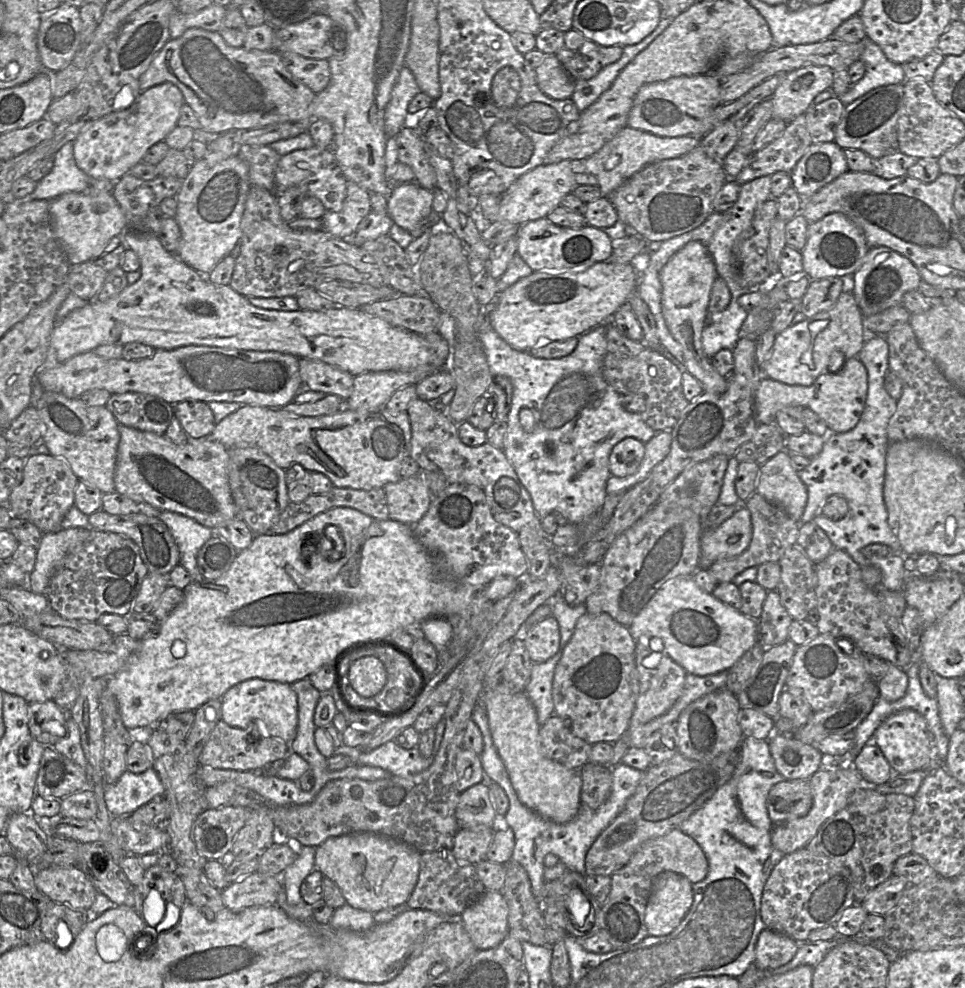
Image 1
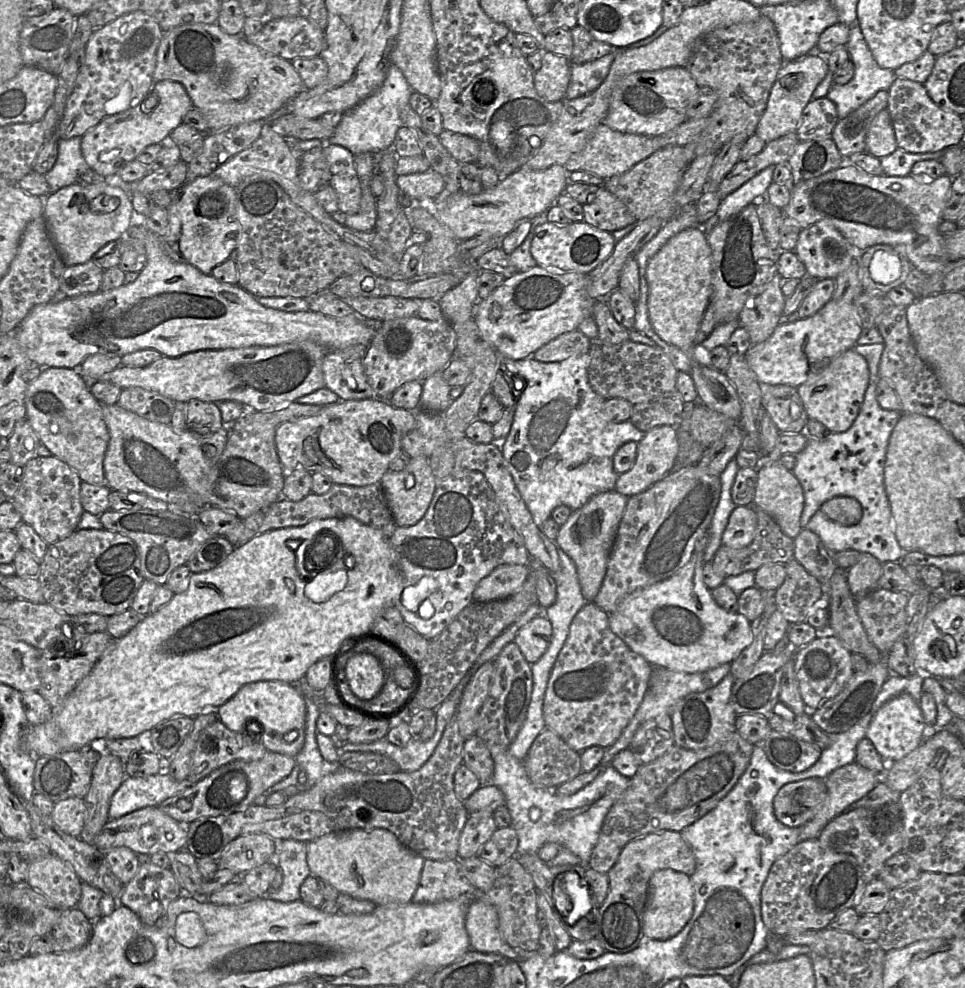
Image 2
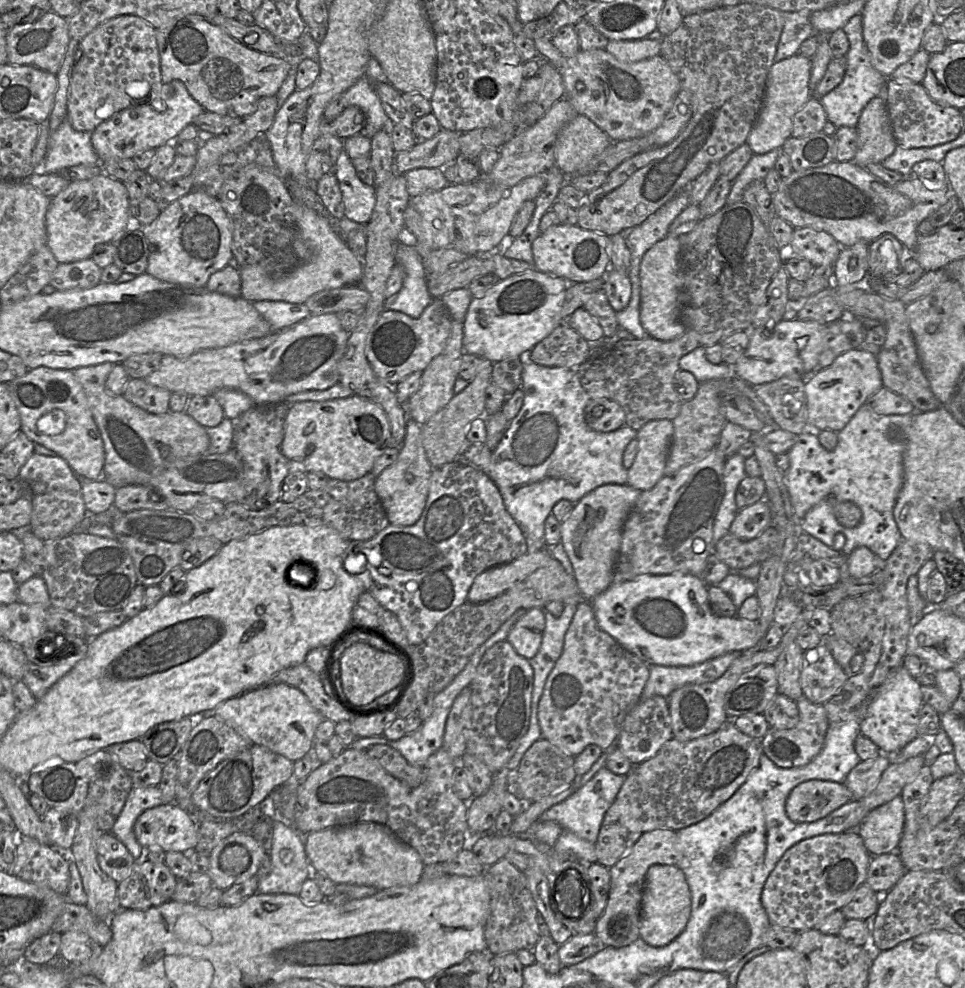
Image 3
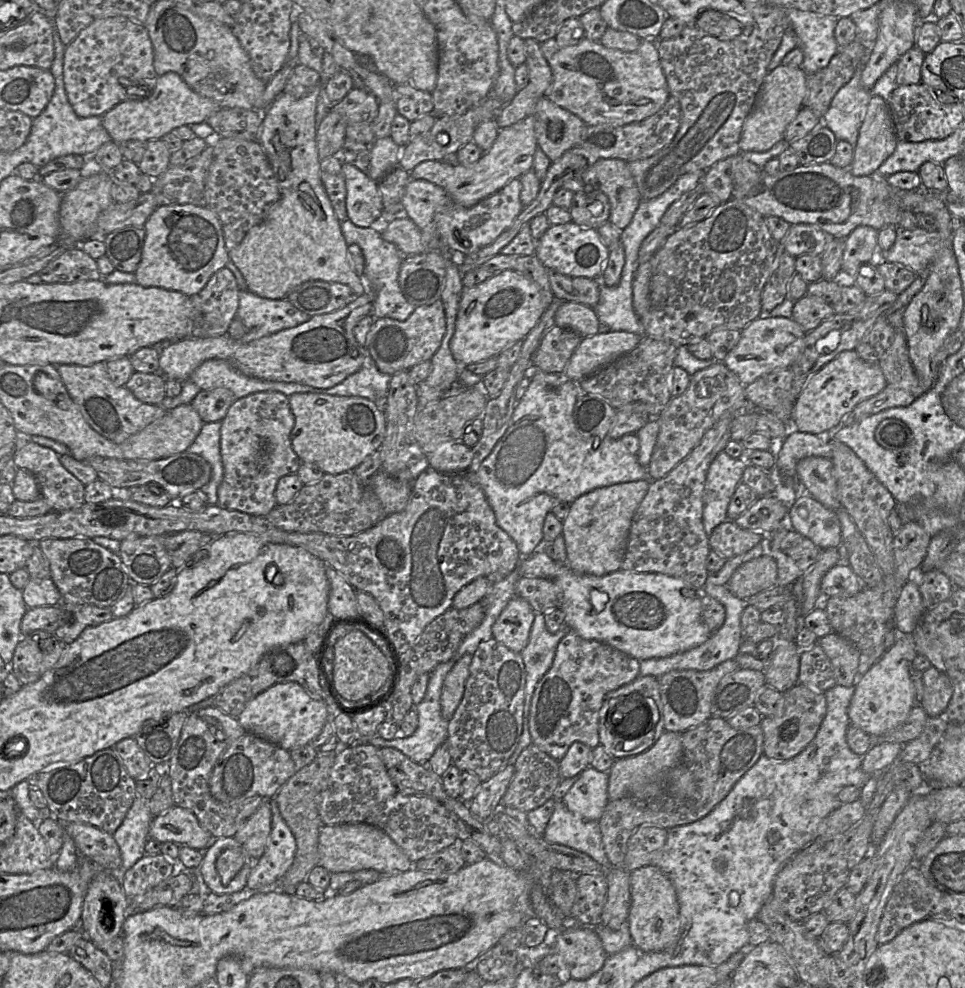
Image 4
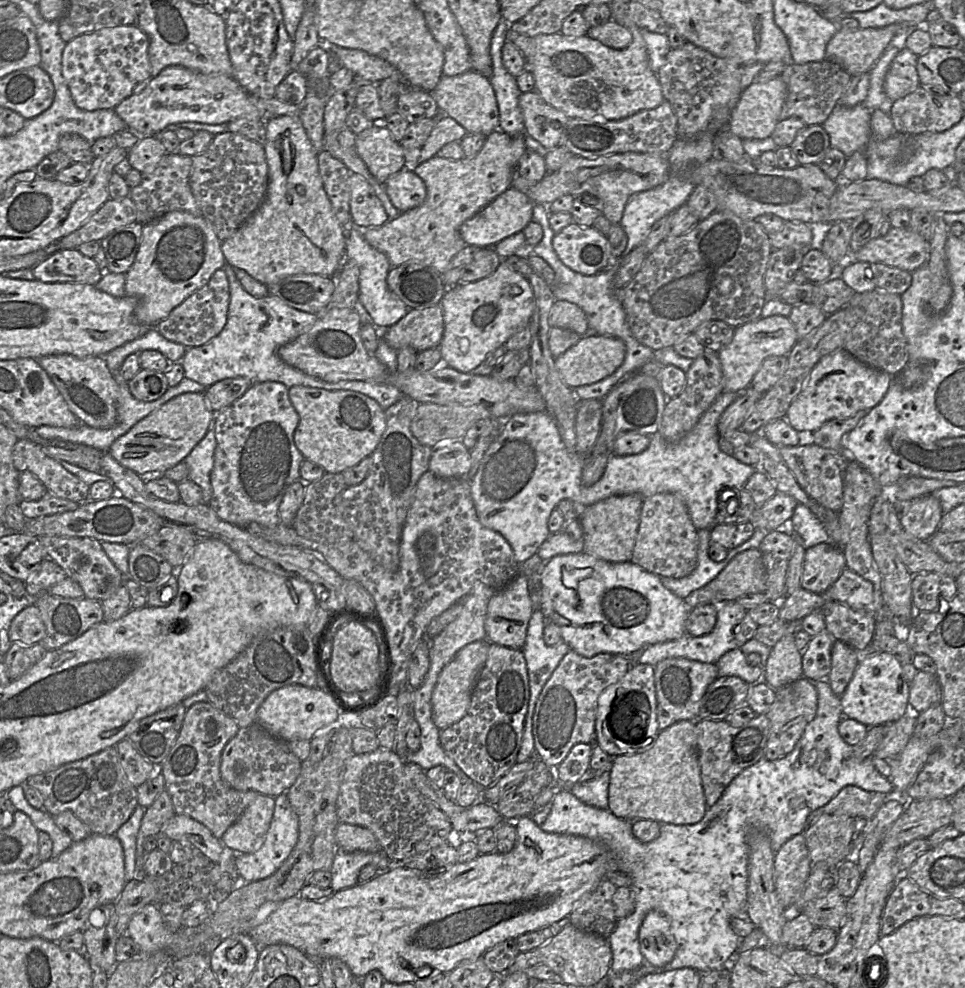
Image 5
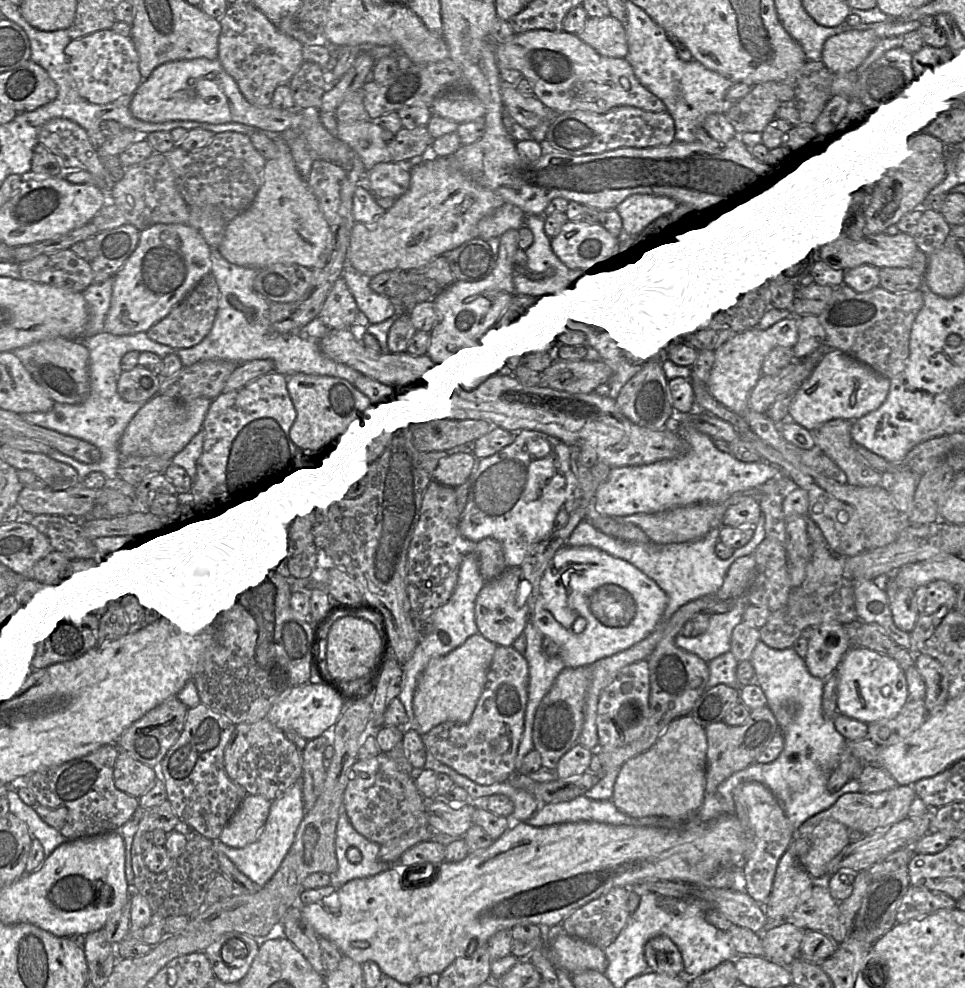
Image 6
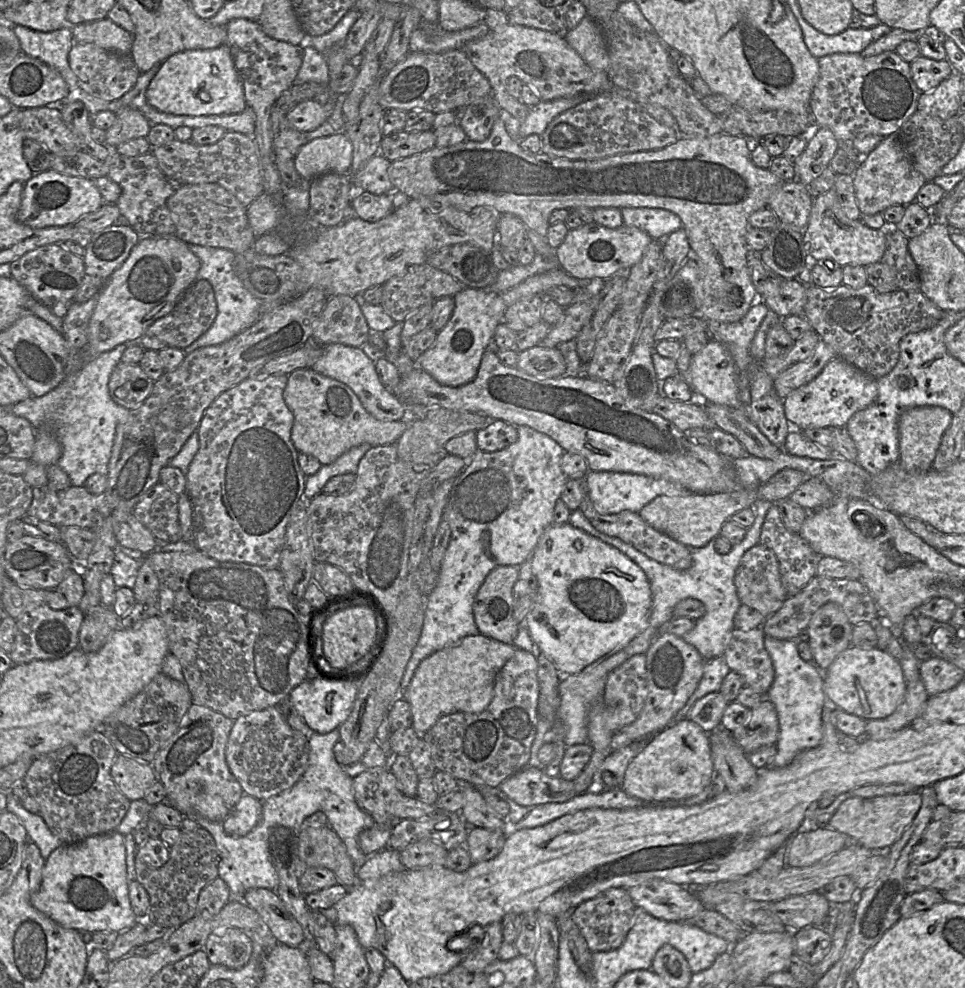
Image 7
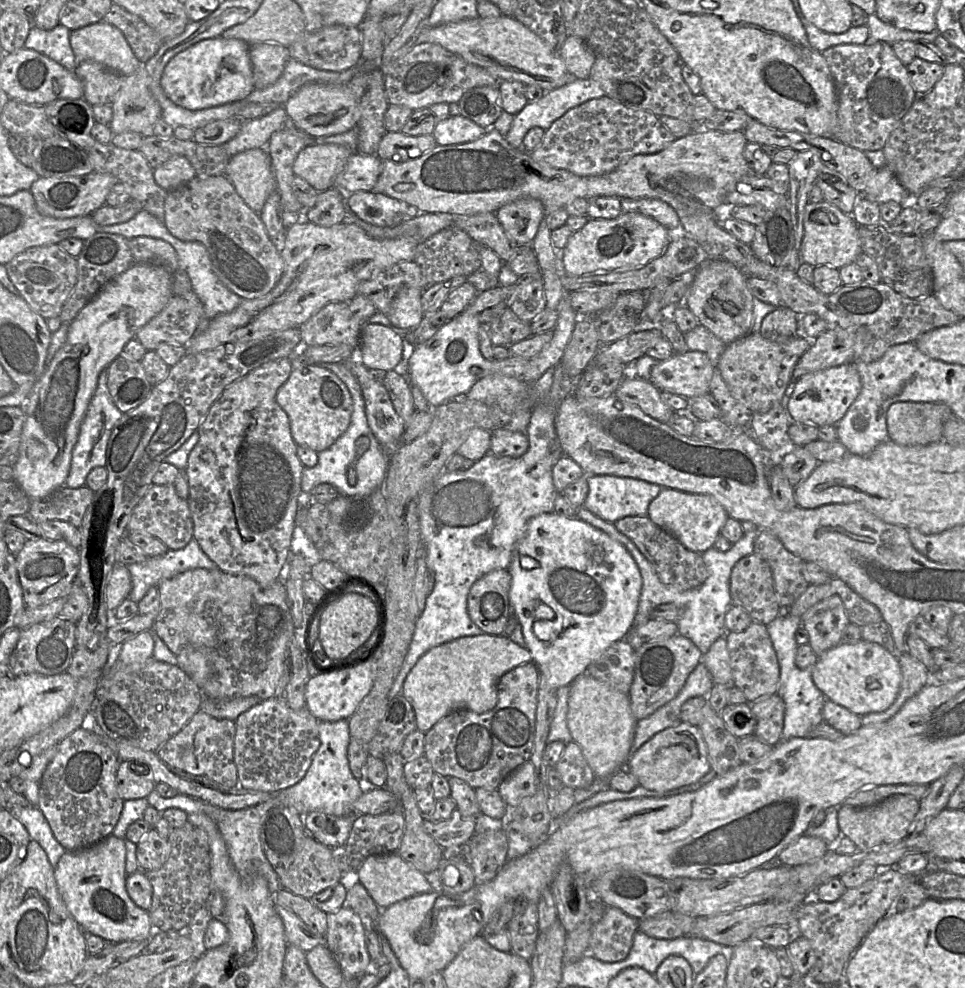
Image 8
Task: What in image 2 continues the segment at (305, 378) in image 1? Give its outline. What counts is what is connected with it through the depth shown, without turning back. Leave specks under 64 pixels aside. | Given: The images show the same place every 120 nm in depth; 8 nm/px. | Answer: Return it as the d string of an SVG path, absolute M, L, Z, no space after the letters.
M357 344L327 351L323 358L324 387L336 393L341 401L376 398L364 373L366 348L365 345Z

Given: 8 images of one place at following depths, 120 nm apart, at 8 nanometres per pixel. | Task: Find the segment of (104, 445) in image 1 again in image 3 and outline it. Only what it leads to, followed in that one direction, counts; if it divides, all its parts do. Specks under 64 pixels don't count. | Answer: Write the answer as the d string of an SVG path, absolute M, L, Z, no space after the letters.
M39 367L7 383L21 419L21 431L35 444L63 458L80 477L97 481L104 467L104 445L84 389L72 371Z

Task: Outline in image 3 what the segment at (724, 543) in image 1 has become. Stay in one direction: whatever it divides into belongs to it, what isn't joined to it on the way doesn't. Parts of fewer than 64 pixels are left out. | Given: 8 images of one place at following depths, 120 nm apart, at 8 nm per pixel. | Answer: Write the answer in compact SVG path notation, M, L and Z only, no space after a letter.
M762 500L740 509L731 524L729 533L742 541L750 541L759 536L772 523L772 510L769 504Z

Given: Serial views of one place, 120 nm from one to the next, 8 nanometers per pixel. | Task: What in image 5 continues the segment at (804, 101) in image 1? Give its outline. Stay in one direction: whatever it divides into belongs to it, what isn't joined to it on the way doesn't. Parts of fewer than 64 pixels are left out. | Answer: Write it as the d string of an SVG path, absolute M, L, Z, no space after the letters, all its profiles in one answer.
M780 77L764 83L754 81L743 90L732 110L728 130L742 141L771 137L780 121L786 95L787 86Z

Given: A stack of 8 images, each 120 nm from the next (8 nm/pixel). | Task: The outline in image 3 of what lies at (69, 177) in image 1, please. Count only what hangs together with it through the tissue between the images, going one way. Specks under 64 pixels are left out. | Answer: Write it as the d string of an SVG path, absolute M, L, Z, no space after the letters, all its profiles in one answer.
M65 119L58 129L50 132L41 170L58 174L66 168L81 164L102 165L92 146L91 132L77 131L68 119Z

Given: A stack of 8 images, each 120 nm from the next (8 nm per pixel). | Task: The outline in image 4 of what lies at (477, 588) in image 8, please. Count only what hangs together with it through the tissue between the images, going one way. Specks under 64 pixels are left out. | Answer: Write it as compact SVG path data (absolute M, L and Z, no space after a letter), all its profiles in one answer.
M514 596L492 626L492 638L520 653L527 646L537 613L526 600Z

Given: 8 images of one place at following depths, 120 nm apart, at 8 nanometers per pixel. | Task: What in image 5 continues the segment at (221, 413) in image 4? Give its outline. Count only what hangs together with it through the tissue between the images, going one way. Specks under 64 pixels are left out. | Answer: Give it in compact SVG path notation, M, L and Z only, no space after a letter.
M246 377L227 378L207 387L204 397L209 408L216 413L235 402L252 385Z

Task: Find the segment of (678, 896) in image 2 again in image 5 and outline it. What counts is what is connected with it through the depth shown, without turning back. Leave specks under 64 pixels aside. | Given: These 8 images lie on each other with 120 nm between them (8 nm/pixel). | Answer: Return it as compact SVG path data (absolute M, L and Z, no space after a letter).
M650 911L645 916L639 929L638 940L644 963L656 968L662 968L671 962L677 950L670 920L658 911Z

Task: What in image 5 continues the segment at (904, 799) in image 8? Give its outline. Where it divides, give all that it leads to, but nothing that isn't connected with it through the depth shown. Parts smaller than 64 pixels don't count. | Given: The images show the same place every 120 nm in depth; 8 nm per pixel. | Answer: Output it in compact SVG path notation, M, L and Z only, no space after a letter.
M846 786L825 806L815 810L808 819L810 826L820 815L847 815L871 820L887 801L888 794L865 791L857 786Z

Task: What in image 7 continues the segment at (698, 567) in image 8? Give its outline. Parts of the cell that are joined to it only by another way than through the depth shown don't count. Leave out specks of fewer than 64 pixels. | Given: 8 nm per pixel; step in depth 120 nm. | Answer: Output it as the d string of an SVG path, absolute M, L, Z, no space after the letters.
M586 490L578 509L596 530L607 536L618 538L623 542L630 544L648 558L680 571L687 570L692 566L692 556L689 547L679 543L670 536L655 530L649 526L638 513L623 511L618 514L601 514L594 507Z

